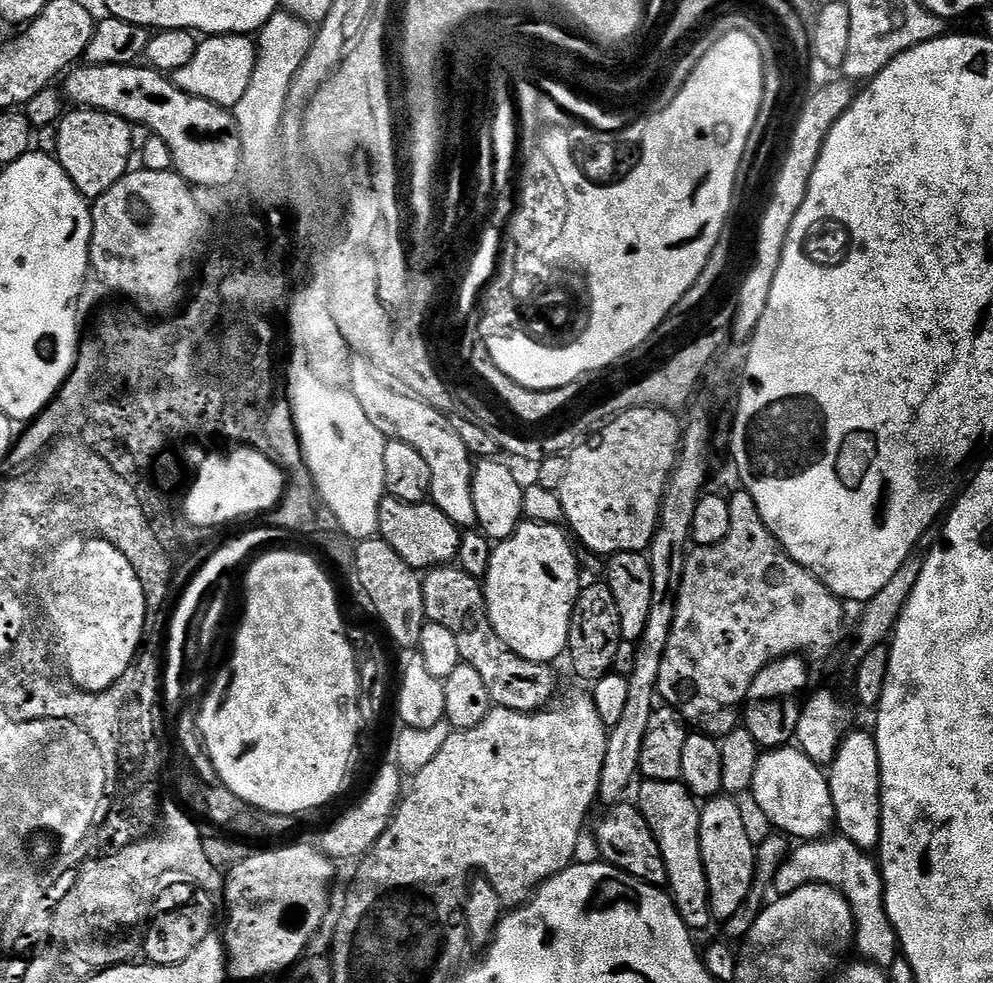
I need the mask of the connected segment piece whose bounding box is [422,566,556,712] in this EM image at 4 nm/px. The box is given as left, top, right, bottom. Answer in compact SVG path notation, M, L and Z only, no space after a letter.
M459 566L429 568L423 573L424 614L433 624L446 626L458 641L458 654L463 663L474 666L490 693L493 705L506 710L538 712L549 703L556 676L547 664L535 664L514 654L498 638L488 617L484 585Z

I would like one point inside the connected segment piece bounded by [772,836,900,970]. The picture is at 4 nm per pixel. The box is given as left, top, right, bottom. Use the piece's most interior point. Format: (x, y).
(834, 861)

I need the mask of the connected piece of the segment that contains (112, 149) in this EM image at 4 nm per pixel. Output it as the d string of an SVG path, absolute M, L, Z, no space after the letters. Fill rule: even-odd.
M72 110L59 121L58 146L55 155L74 186L86 198L106 194L114 182L129 172L128 159L134 156L130 144L132 124L109 112Z

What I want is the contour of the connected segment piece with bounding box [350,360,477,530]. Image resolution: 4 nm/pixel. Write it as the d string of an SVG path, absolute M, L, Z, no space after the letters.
M352 360L350 364L350 389L362 404L370 422L381 431L388 440L401 440L406 446L414 446L426 466L430 466L430 500L454 522L461 530L472 530L477 527L472 493L473 457L466 442L454 434L449 417L443 412L417 399L412 394L397 390L391 383L379 384L372 368L364 360Z

